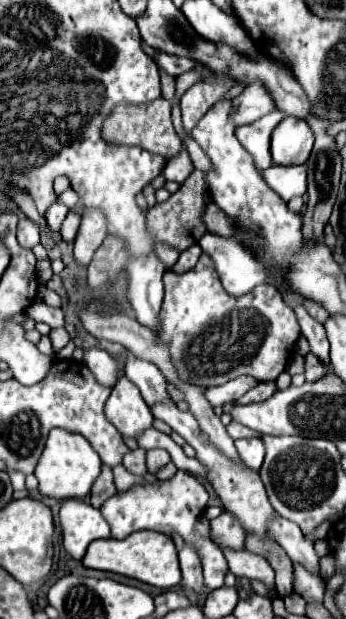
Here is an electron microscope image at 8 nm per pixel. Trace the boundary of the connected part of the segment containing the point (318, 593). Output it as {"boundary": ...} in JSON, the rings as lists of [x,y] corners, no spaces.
{"boundary":[[[293,564],[295,568],[295,592],[301,594],[303,598],[311,598],[311,600],[323,600],[325,594],[325,582],[313,574],[309,574],[307,570],[303,570],[299,564]]]}

